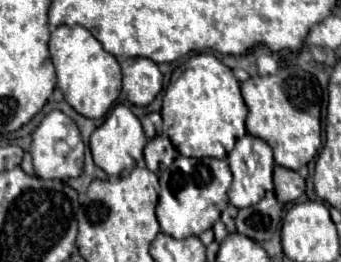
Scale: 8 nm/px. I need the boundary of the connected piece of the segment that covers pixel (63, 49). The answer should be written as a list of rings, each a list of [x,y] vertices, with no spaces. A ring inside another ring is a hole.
[[[81,25],[55,27],[49,39],[49,53],[57,71],[57,87],[63,91],[65,101],[83,117],[101,119],[107,115],[121,93],[121,67],[117,59]]]

